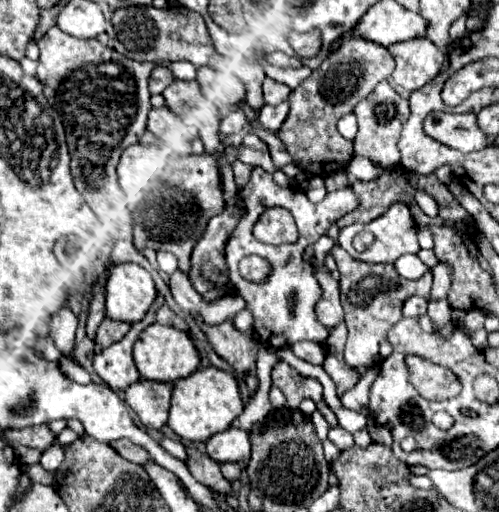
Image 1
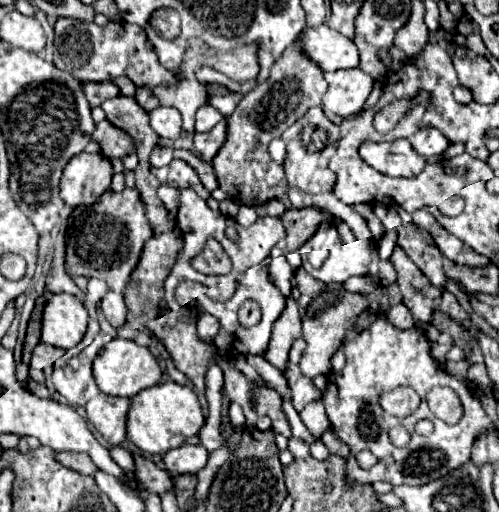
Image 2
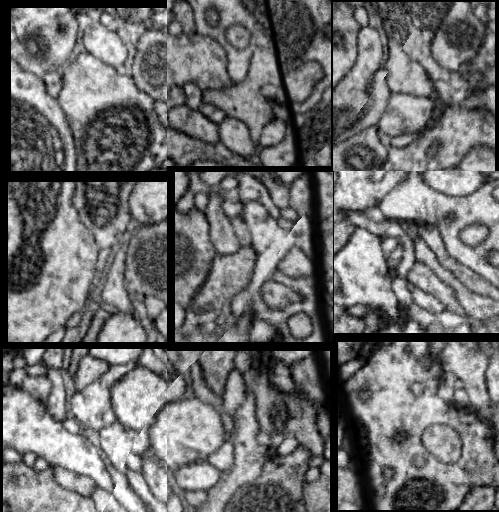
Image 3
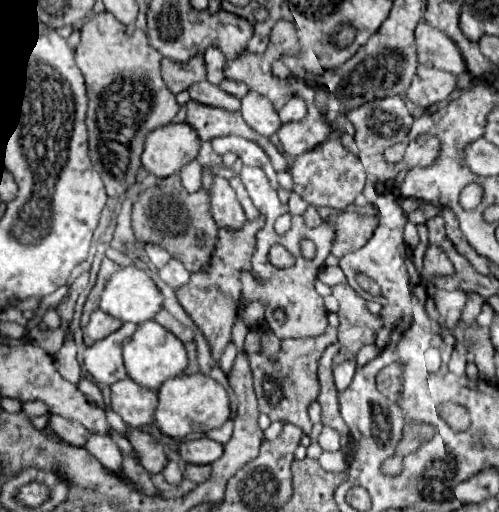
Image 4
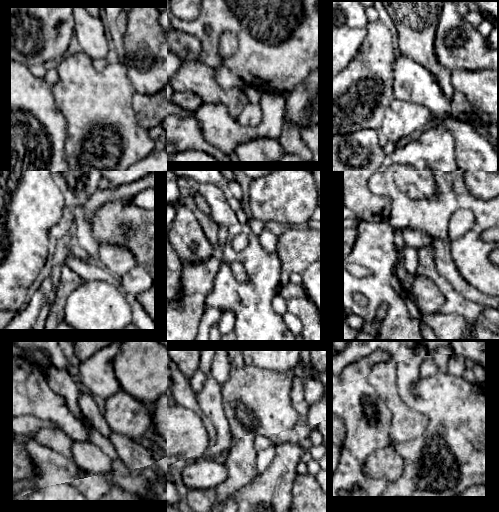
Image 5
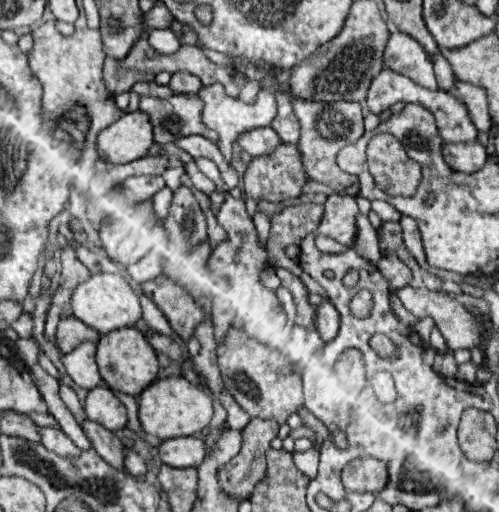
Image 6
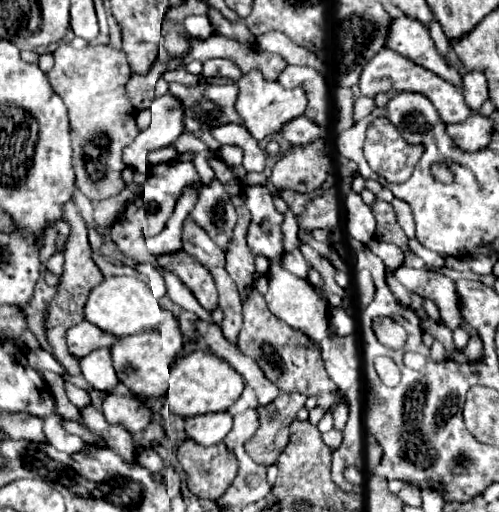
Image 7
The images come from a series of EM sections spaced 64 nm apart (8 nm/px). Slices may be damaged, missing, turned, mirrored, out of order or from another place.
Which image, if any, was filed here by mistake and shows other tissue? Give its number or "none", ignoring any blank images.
none

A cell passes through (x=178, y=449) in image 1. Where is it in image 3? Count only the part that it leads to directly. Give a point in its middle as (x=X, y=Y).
(x=135, y=462)

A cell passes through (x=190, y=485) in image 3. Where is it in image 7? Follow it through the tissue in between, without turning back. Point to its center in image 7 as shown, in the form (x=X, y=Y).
(x=207, y=430)

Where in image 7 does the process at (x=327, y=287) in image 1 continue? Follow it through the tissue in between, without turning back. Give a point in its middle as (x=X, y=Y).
(x=294, y=363)

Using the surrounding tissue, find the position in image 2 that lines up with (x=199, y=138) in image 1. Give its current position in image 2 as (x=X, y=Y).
(x=133, y=167)

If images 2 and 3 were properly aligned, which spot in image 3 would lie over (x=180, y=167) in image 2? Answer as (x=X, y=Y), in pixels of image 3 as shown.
(x=254, y=187)

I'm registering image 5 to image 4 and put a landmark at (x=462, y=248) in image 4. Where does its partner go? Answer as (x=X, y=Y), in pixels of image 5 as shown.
(x=455, y=274)

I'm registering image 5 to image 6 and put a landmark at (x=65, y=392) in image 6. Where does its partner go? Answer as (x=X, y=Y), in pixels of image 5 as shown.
(x=85, y=398)

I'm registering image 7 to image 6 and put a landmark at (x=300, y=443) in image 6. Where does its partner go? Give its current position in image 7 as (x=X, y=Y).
(x=325, y=418)

